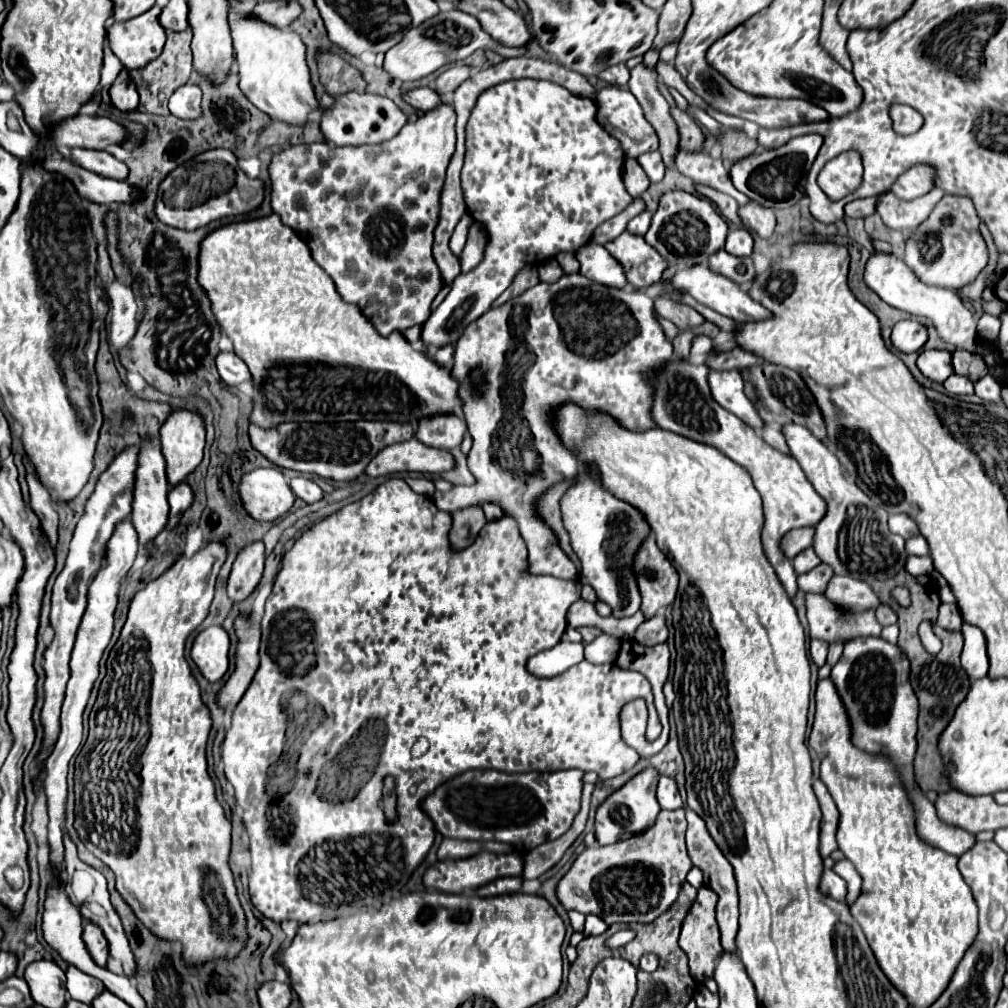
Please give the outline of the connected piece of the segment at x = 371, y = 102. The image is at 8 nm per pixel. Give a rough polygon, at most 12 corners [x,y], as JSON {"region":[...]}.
{"region":[[348,91],[322,111],[334,145],[374,145],[408,121],[388,97]]}

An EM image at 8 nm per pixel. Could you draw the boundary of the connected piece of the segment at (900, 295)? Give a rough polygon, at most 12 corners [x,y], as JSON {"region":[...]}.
{"region":[[874,253],[864,281],[888,305],[932,319],[954,347],[976,345],[976,317],[956,291],[924,285],[902,259]]}

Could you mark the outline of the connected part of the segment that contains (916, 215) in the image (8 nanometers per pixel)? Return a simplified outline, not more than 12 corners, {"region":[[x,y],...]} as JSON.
{"region":[[942,189],[900,201],[880,195],[876,213],[890,229],[916,229],[944,197]]}

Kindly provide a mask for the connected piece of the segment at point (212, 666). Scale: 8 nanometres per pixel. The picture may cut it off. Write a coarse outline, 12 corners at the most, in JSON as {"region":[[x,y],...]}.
{"region":[[222,627],[194,639],[190,657],[210,681],[228,671],[230,639]]}

